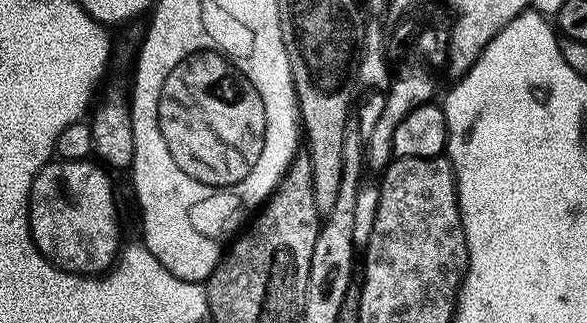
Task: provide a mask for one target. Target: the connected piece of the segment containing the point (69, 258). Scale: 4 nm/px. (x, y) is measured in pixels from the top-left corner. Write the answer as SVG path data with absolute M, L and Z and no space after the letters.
M53 158L46 166L42 166L40 173L33 178L32 193L28 195L28 221L38 250L54 267L61 268L63 272L75 272L78 276L107 273L122 251L120 212L116 209L116 192L112 189L112 180L99 163L92 163L91 159Z

